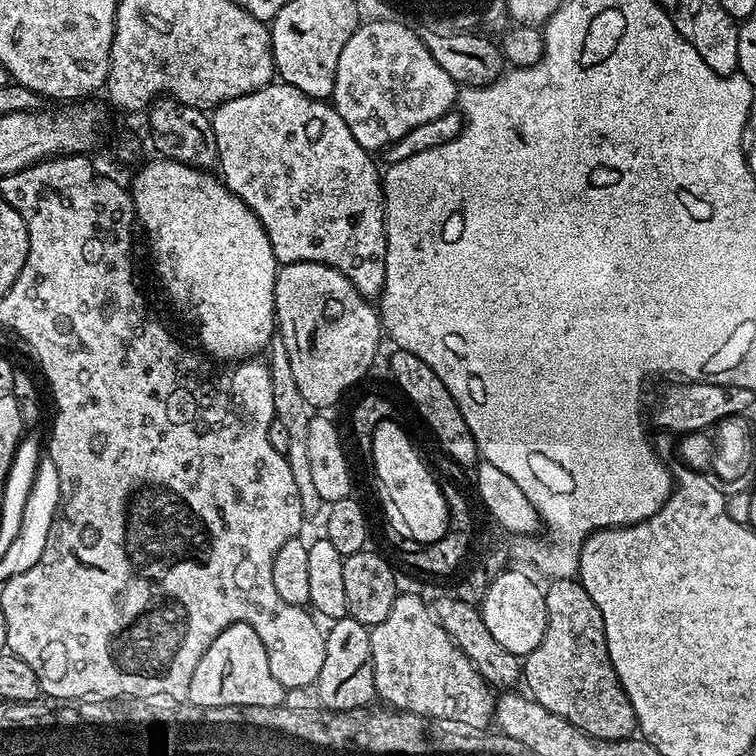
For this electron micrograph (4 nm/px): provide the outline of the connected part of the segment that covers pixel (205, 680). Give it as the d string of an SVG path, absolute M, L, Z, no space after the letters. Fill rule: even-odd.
M231 624L210 642L206 654L198 658L198 666L190 677L187 701L199 706L262 706L283 705L285 688L270 670L266 646L249 624Z

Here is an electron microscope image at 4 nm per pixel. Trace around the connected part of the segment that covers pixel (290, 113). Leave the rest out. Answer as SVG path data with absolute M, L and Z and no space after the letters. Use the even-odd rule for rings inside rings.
M273 82L265 86L265 88L259 88L254 90L250 94L242 94L238 98L228 100L224 104L216 105L214 111L211 113L210 119L212 121L212 133L216 139L216 159L218 161L218 172L222 177L224 184L234 193L236 196L242 198L242 202L246 202L246 206L250 206L250 210L254 210L254 214L258 218L258 222L262 222L262 226L266 230L266 234L270 238L270 246L274 250L277 261L281 265L285 264L297 264L305 260L306 262L314 262L315 264L329 264L334 270L338 270L346 278L350 278L350 282L355 288L361 292L362 295L369 298L379 297L380 293L384 291L384 279L386 278L386 230L384 229L384 185L382 183L382 172L374 161L373 153L369 152L367 148L358 146L358 142L354 138L354 134L350 134L350 126L346 126L346 122L342 122L342 118L336 113L335 108L332 107L328 100L316 100L313 96L307 96L302 94L294 86L285 84L283 82Z

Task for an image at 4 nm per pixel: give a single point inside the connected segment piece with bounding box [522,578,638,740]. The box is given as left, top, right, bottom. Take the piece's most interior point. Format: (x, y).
(569, 672)

